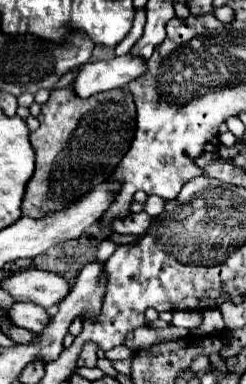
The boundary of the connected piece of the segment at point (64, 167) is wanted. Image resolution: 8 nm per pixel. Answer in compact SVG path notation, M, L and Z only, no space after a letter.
M68 85L50 91L50 99L42 105L38 121L40 127L30 135L36 151L36 171L26 187L22 205L22 213L28 217L42 217L48 211L60 211L64 205L88 193L94 185L112 177L134 139L136 105L126 87L80 99L74 85Z

